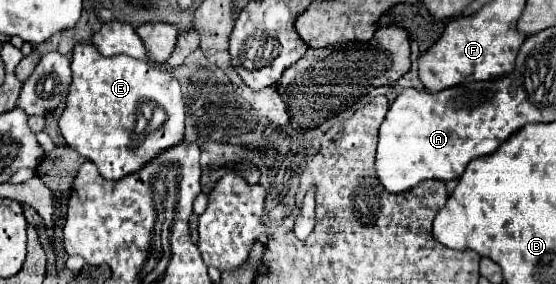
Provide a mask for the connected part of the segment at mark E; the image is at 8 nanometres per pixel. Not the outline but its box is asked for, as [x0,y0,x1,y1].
[58,43,184,179]

